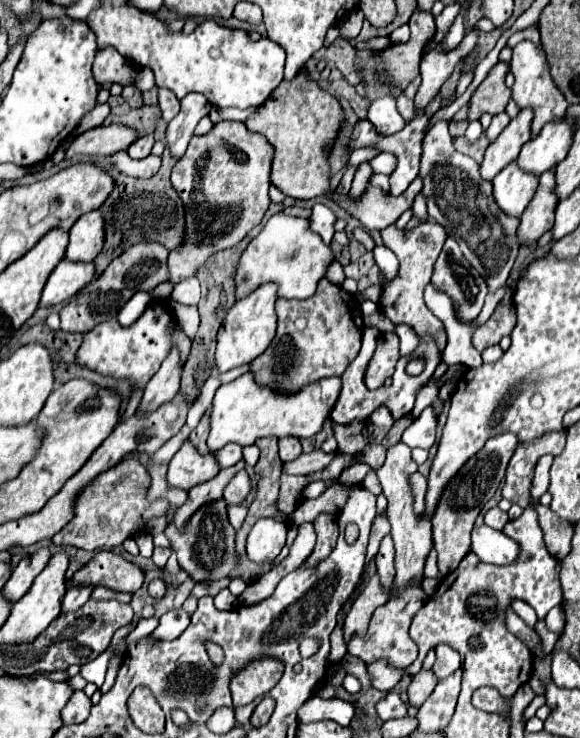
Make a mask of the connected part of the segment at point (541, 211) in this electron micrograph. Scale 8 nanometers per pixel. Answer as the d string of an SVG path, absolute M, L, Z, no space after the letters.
M554 171L542 173L534 199L520 215L520 227L518 227L520 243L534 243L536 239L542 237L544 231L552 229L554 209L558 205L558 195L554 193L554 187L556 187Z

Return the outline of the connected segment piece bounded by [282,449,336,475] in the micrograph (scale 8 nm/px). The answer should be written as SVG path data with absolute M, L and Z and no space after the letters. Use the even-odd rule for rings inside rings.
M314 449L312 453L300 455L294 461L286 461L282 465L282 473L290 473L290 475L308 475L312 471L320 471L324 469L324 465L328 465L332 461L332 457L336 457L334 453L324 453L320 449Z

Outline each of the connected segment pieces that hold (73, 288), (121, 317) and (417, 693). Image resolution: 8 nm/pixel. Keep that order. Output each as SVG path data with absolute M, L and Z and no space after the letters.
M62 259L46 281L40 305L50 307L68 301L82 287L86 287L94 277L96 277L96 265L92 261L84 263L84 261Z
M134 293L132 299L130 299L124 307L120 307L120 311L118 311L118 315L116 315L118 323L120 323L122 327L132 325L132 323L146 311L146 307L150 305L150 301L152 301L152 297L150 297L148 293Z
M422 669L418 675L412 677L412 683L408 687L408 697L410 697L410 705L416 705L420 707L428 697L430 693L434 691L438 679L434 677L434 673L430 669Z

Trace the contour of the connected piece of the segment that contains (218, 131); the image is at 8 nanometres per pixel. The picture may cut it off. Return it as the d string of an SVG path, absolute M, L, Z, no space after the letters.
M222 121L210 133L190 141L188 151L172 169L172 185L186 207L186 241L168 257L170 283L192 277L212 253L238 245L262 221L270 205L270 165L272 147L264 137L248 133L244 123Z

